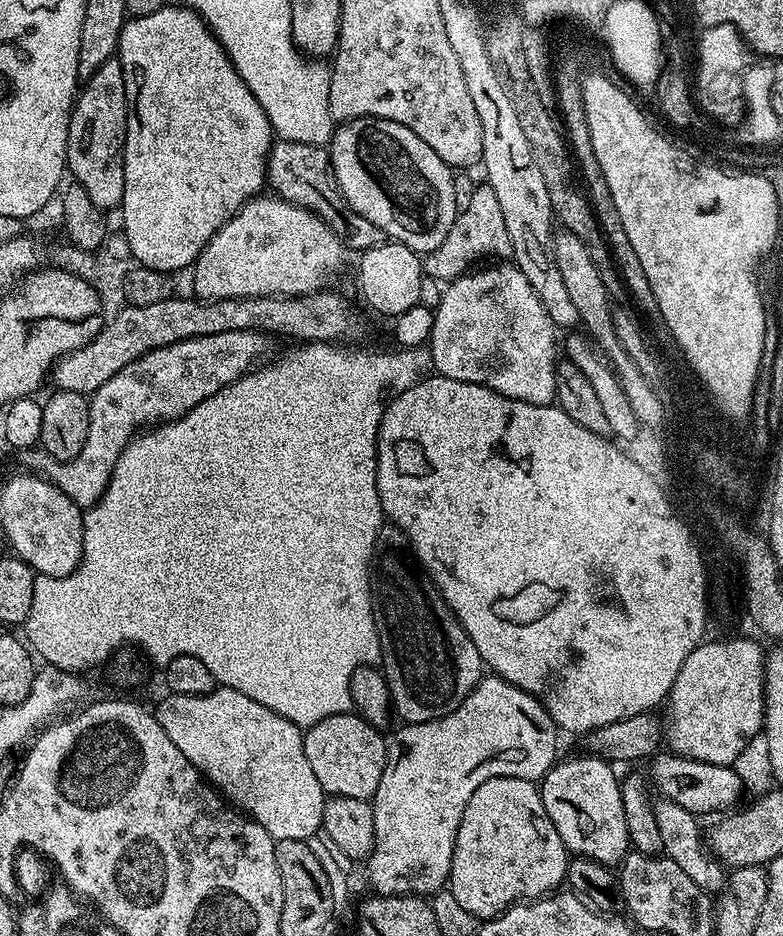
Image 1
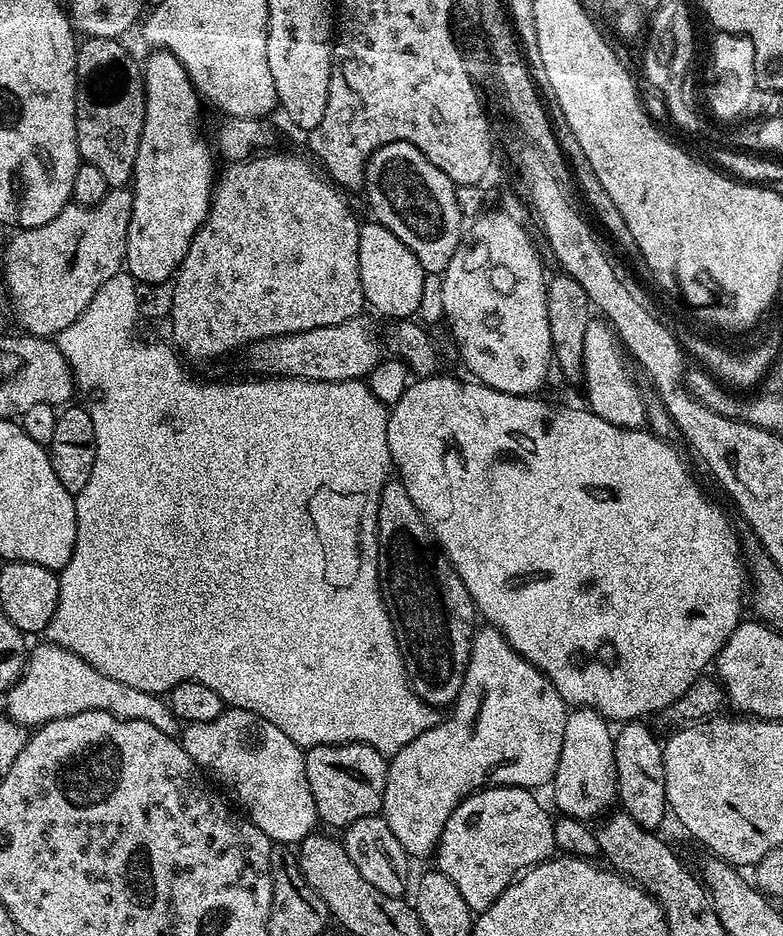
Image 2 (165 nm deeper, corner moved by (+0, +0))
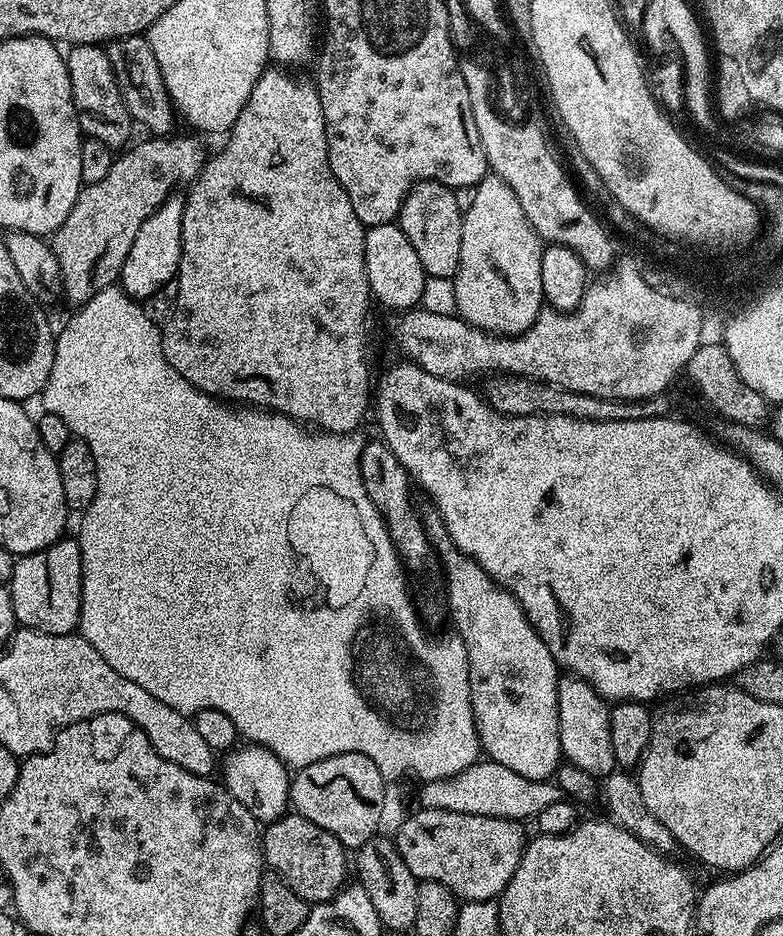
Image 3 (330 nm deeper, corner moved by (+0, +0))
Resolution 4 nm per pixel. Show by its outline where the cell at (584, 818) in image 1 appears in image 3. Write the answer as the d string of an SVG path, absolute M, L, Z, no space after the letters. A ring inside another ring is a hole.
M561 679L558 690L558 718L560 719L560 750L567 763L586 770L597 778L611 775L617 767L614 746L610 742L610 704L585 680Z

